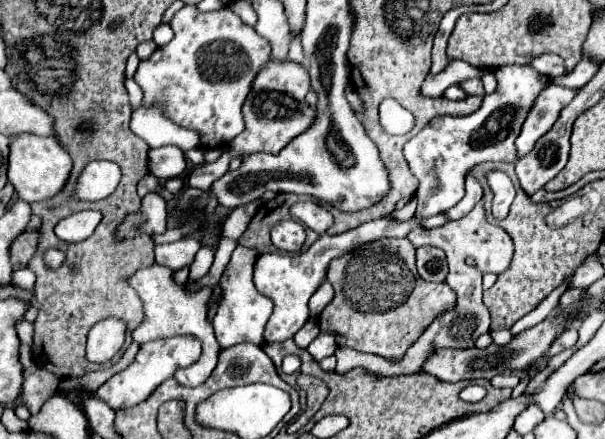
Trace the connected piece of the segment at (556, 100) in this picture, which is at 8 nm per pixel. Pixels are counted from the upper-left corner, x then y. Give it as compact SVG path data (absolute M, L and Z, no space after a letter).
M548 85L544 93L536 99L536 105L532 107L532 113L528 113L526 123L516 139L516 155L518 159L528 155L528 149L534 147L534 143L550 131L554 121L558 119L560 111L578 95L578 89L568 89L562 85Z

